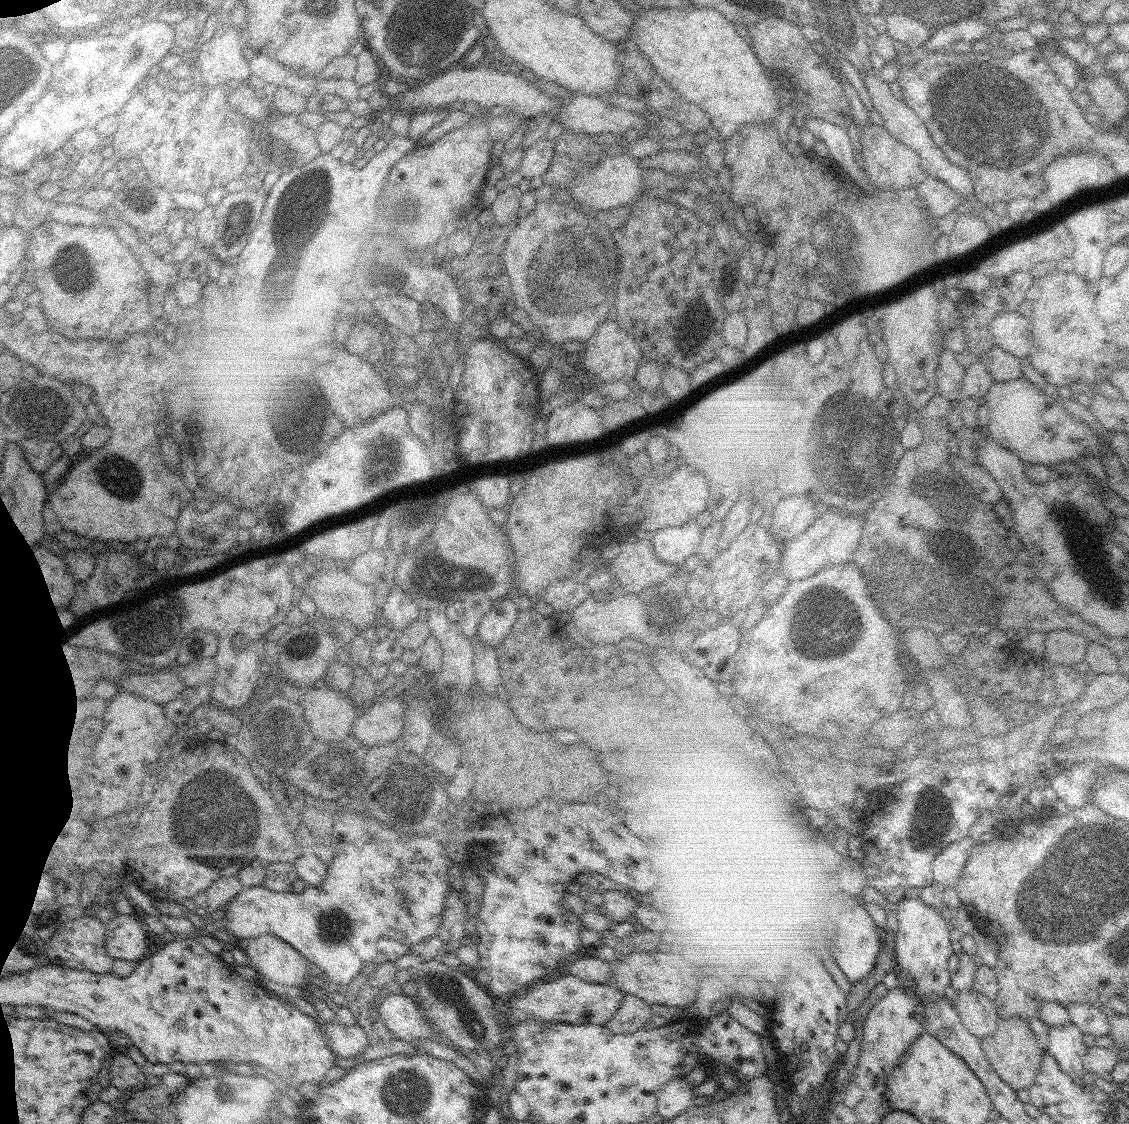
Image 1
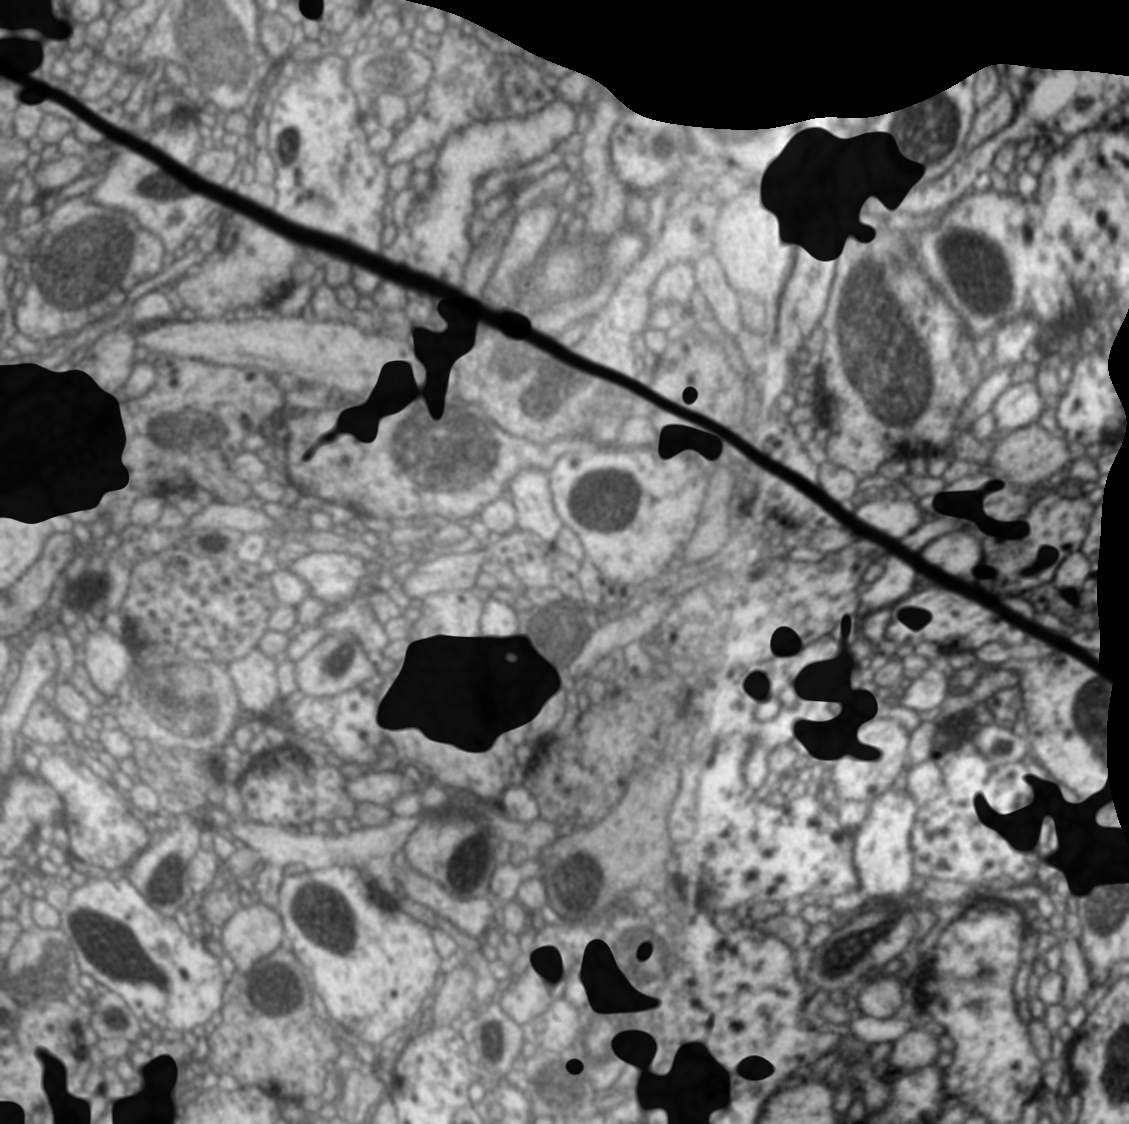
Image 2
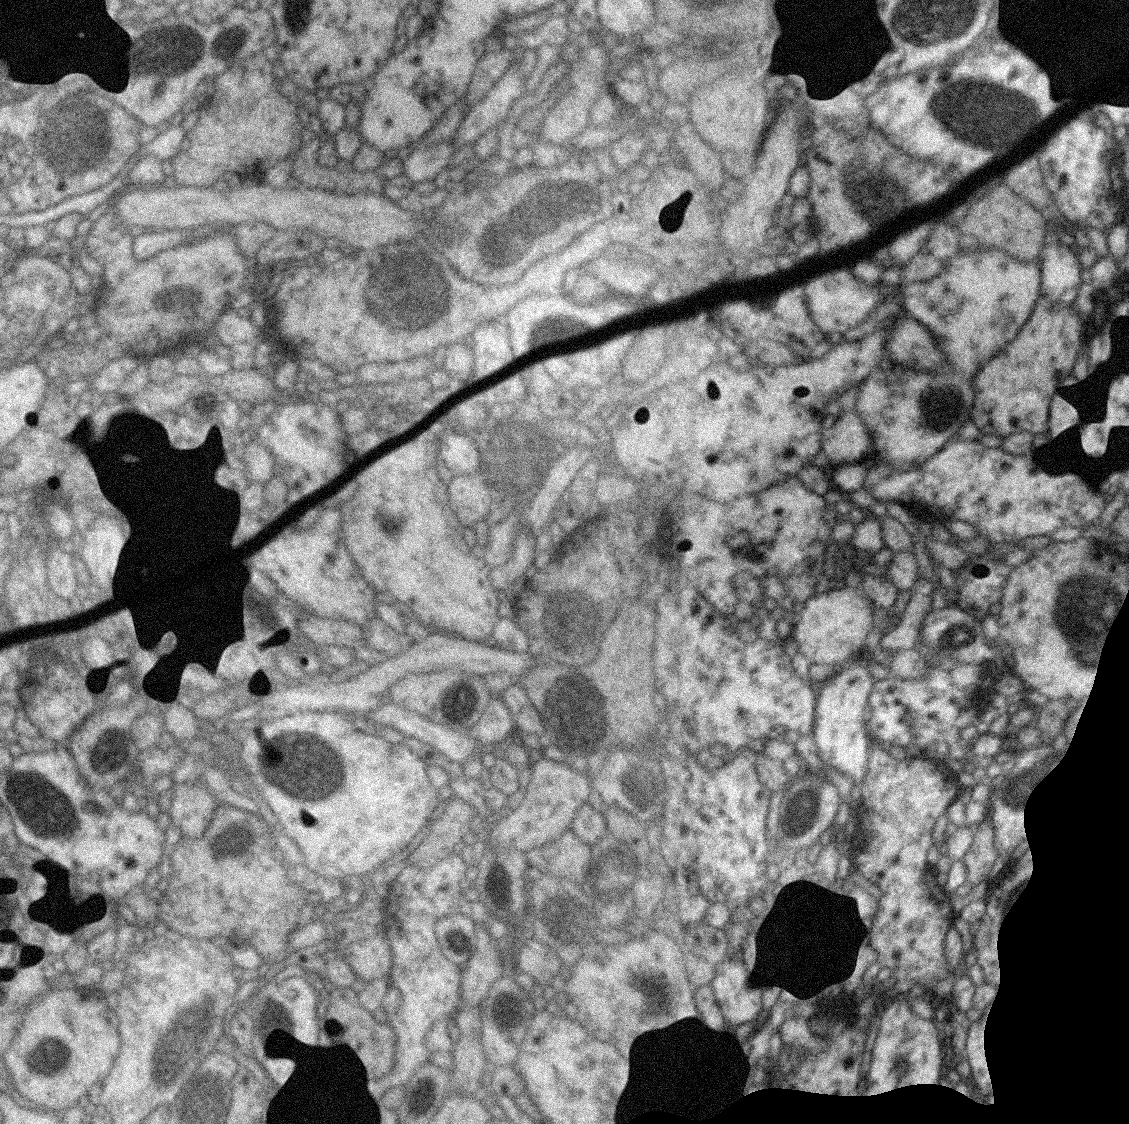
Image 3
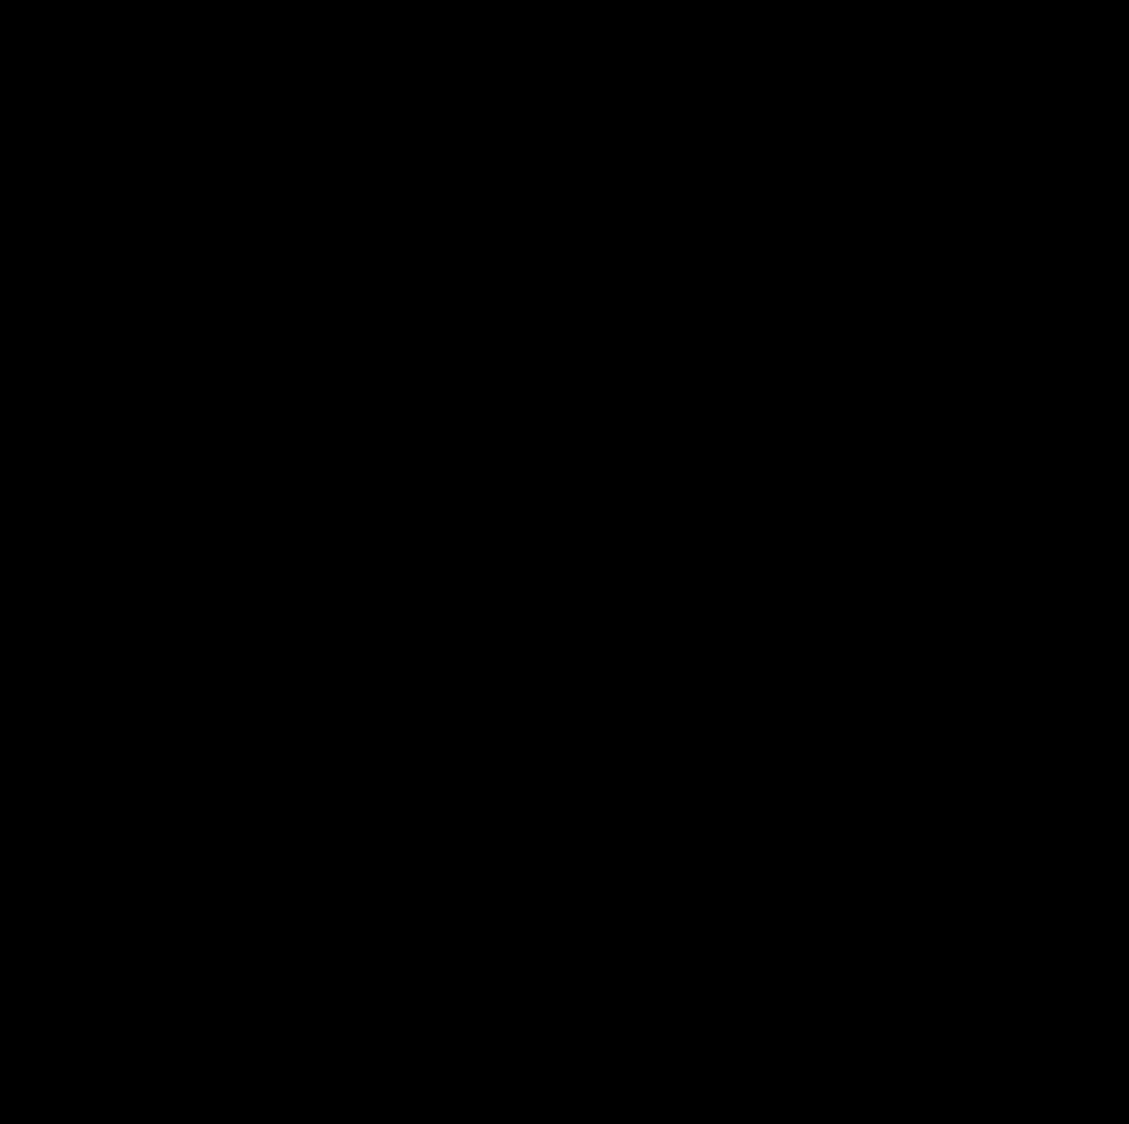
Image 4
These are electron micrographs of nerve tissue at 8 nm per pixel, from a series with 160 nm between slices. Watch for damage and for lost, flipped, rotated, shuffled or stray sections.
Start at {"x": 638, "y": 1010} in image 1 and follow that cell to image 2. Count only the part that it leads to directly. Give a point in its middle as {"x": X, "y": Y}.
{"x": 926, "y": 782}

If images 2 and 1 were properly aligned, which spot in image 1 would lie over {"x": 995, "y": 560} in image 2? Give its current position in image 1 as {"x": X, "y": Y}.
{"x": 897, "y": 1046}

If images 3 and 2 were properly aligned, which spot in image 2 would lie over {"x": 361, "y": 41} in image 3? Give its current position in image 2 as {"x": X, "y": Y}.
{"x": 349, "y": 224}

